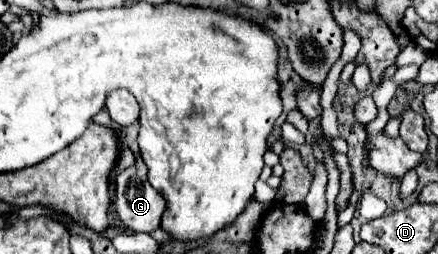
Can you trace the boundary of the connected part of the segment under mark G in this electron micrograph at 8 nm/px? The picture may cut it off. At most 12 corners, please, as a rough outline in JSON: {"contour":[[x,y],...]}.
{"contour":[[137,158],[117,176],[117,214],[135,232],[161,226],[163,196]]}

